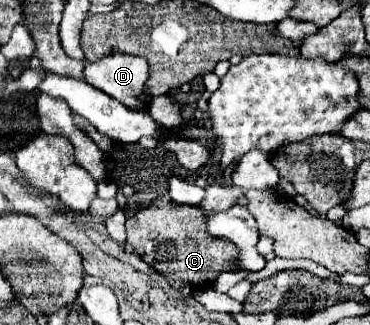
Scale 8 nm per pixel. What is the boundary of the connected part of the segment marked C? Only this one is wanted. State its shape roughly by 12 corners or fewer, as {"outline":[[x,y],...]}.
{"outline":[[157,197],[127,243],[173,289],[213,285],[239,249],[199,207]]}

